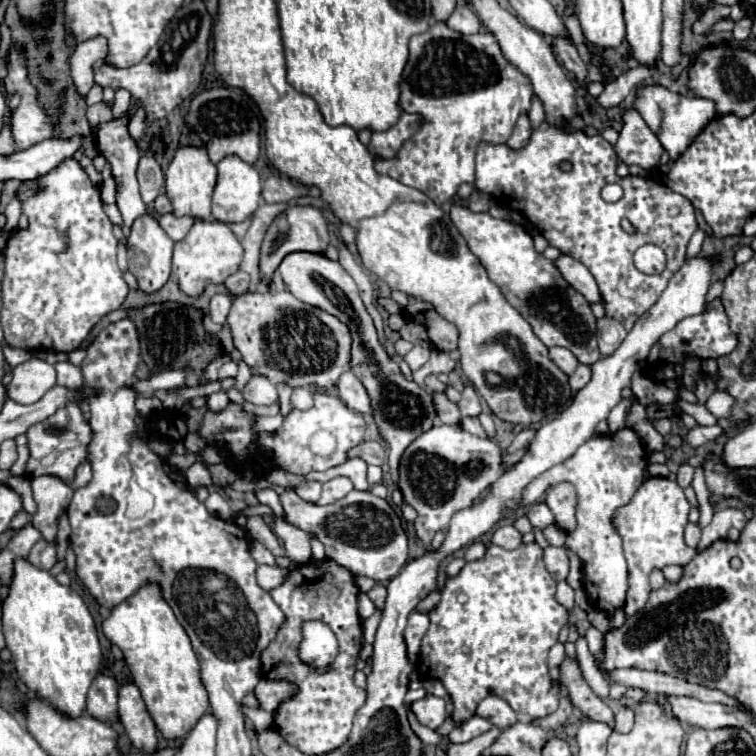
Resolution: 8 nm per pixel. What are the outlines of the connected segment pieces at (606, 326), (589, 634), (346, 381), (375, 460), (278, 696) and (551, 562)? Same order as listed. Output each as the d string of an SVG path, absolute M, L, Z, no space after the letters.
M610 317L598 319L598 347L604 357L614 353L624 339L626 339L626 329L618 321Z
M590 627L586 631L586 641L588 641L588 649L590 649L592 657L596 661L602 661L602 653L604 653L604 633L600 633L596 627Z
M352 371L342 373L340 381L338 381L338 397L352 409L358 413L370 413L370 395L366 393L362 381L358 381L358 377Z
M362 441L360 445L356 445L354 449L350 449L348 459L352 457L360 457L364 459L368 465L378 465L382 467L386 463L386 449L378 443L378 441Z
M260 679L260 683L254 689L260 701L260 709L266 711L276 711L278 705L294 697L296 691L298 687L294 685L294 681L270 681L270 679Z
M548 547L544 549L544 563L548 573L556 581L564 581L568 577L568 555L564 547Z

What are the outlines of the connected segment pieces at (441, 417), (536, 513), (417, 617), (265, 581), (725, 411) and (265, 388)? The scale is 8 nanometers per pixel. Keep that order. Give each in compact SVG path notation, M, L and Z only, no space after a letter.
M444 391L432 393L432 401L434 401L434 407L436 407L436 417L438 417L438 421L448 423L448 425L460 425L458 405L454 405L454 403L446 397Z
M534 503L534 505L530 505L526 517L530 519L532 527L536 527L536 529L544 529L544 527L548 527L548 525L554 523L554 515L546 507L546 503Z
M412 611L408 617L408 625L404 631L404 641L406 641L406 653L410 657L410 663L418 661L418 649L420 649L420 641L428 629L430 621L426 615Z
M260 565L258 571L256 571L256 577L258 577L258 585L260 585L264 591L272 591L272 589L276 589L278 585L282 585L282 583L286 581L288 569Z
M714 391L708 401L706 401L706 409L714 415L714 417L732 417L732 407L734 407L734 397L726 391Z
M260 375L250 379L250 383L244 387L242 395L244 395L244 399L248 403L254 403L254 405L272 405L272 403L278 403L276 387L266 377L260 377Z

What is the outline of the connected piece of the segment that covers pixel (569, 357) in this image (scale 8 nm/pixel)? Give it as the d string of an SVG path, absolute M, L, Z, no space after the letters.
M550 347L550 359L554 361L554 365L558 365L558 369L562 369L566 375L574 373L574 369L578 367L578 359L564 347Z

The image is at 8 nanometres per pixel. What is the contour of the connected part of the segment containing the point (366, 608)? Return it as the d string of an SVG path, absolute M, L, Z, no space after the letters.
M360 593L360 595L358 595L358 613L360 613L362 617L370 617L374 611L376 611L376 609L374 609L372 601L366 597L366 593Z

